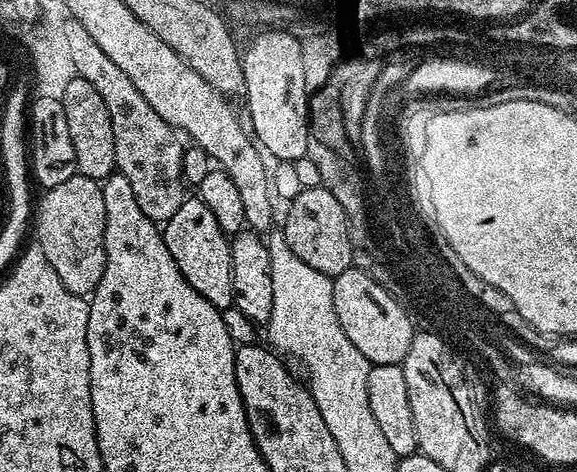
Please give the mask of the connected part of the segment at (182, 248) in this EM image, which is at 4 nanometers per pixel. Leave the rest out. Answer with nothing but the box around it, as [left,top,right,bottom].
[162,195,234,310]

